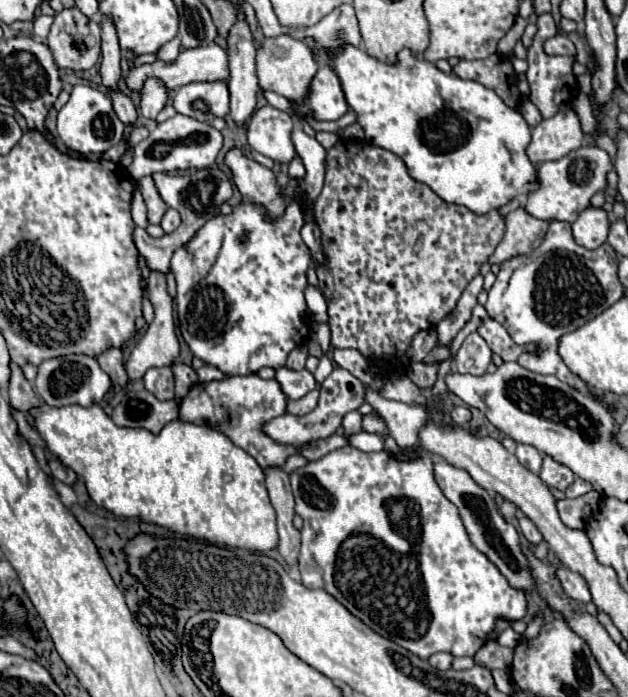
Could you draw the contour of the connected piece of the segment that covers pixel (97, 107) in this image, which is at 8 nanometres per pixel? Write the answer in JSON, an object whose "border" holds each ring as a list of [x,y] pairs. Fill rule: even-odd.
{"border":[[[86,84],[74,86],[70,92],[70,100],[58,112],[58,138],[70,150],[76,150],[86,156],[86,154],[106,152],[108,148],[116,146],[122,140],[122,136],[124,136],[124,124],[116,116],[110,98],[102,94],[100,90],[86,86]]]}

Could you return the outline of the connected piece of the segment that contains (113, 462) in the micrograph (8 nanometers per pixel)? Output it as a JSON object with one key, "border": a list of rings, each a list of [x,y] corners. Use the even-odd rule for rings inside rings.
{"border":[[[40,402],[40,406],[28,410],[28,416],[34,418],[34,428],[46,442],[48,450],[82,476],[90,498],[112,514],[140,516],[142,520],[164,526],[172,532],[204,538],[212,544],[246,548],[250,552],[266,552],[278,546],[276,512],[268,500],[264,472],[258,462],[246,450],[234,446],[226,434],[182,420],[168,422],[160,434],[152,434],[144,428],[124,428],[116,426],[100,404],[90,408],[54,408]]]}

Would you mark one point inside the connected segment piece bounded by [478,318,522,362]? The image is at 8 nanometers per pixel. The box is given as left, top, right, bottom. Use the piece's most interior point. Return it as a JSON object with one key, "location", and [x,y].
{"location":[496,337]}

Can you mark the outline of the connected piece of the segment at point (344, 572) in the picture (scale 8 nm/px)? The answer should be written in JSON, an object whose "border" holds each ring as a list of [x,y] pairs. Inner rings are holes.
{"border":[[[344,446],[338,450],[328,452],[326,456],[308,462],[306,466],[294,470],[290,474],[292,480],[292,492],[296,498],[296,514],[302,516],[304,526],[300,530],[302,544],[300,544],[300,556],[298,566],[302,574],[302,584],[308,588],[324,588],[328,590],[338,602],[342,602],[354,616],[358,616],[364,624],[368,624],[372,630],[376,630],[380,636],[390,638],[392,642],[400,644],[402,648],[410,650],[418,658],[430,658],[434,652],[448,652],[452,656],[474,656],[476,650],[488,640],[490,632],[494,630],[494,624],[498,618],[504,620],[522,620],[526,616],[526,594],[522,590],[516,590],[508,584],[508,580],[500,574],[500,570],[470,542],[468,532],[462,524],[462,518],[458,514],[458,508],[444,496],[440,486],[434,478],[434,462],[428,454],[420,454],[412,460],[398,460],[390,452],[362,452],[354,446]]]}

